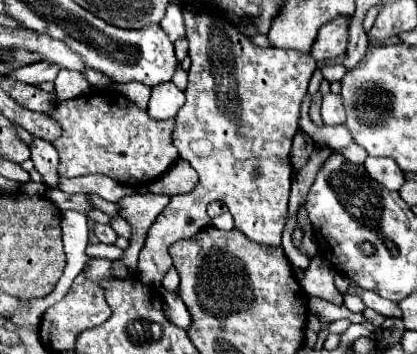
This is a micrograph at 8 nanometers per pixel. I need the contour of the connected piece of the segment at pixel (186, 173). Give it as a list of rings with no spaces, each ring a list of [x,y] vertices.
[[[179,158],[163,176],[159,176],[149,184],[149,190],[155,194],[169,194],[169,196],[191,192],[197,186],[197,172],[187,164],[189,162]]]

